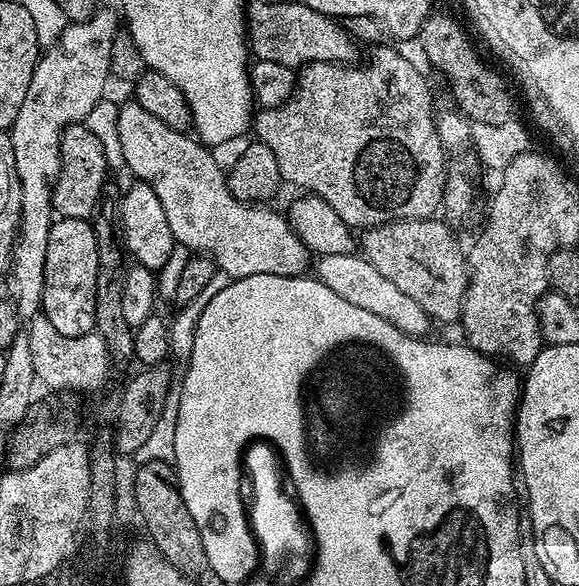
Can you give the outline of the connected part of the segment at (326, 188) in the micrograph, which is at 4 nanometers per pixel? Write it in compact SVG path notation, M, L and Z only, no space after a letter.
M381 45L369 57L366 65L362 63L334 63L331 61L316 61L304 66L300 70L295 81L293 95L274 109L261 109L256 114L252 122L252 132L256 140L262 141L267 147L271 147L271 152L275 154L275 163L279 163L282 182L298 185L299 190L308 191L317 197L321 197L334 208L335 214L343 223L349 225L354 230L364 231L374 228L388 221L419 221L429 219L438 212L443 201L443 186L447 176L445 169L445 156L447 151L442 145L437 134L437 119L435 108L433 109L433 93L429 90L429 85L425 82L425 77L400 53L397 49L392 49L389 45Z

